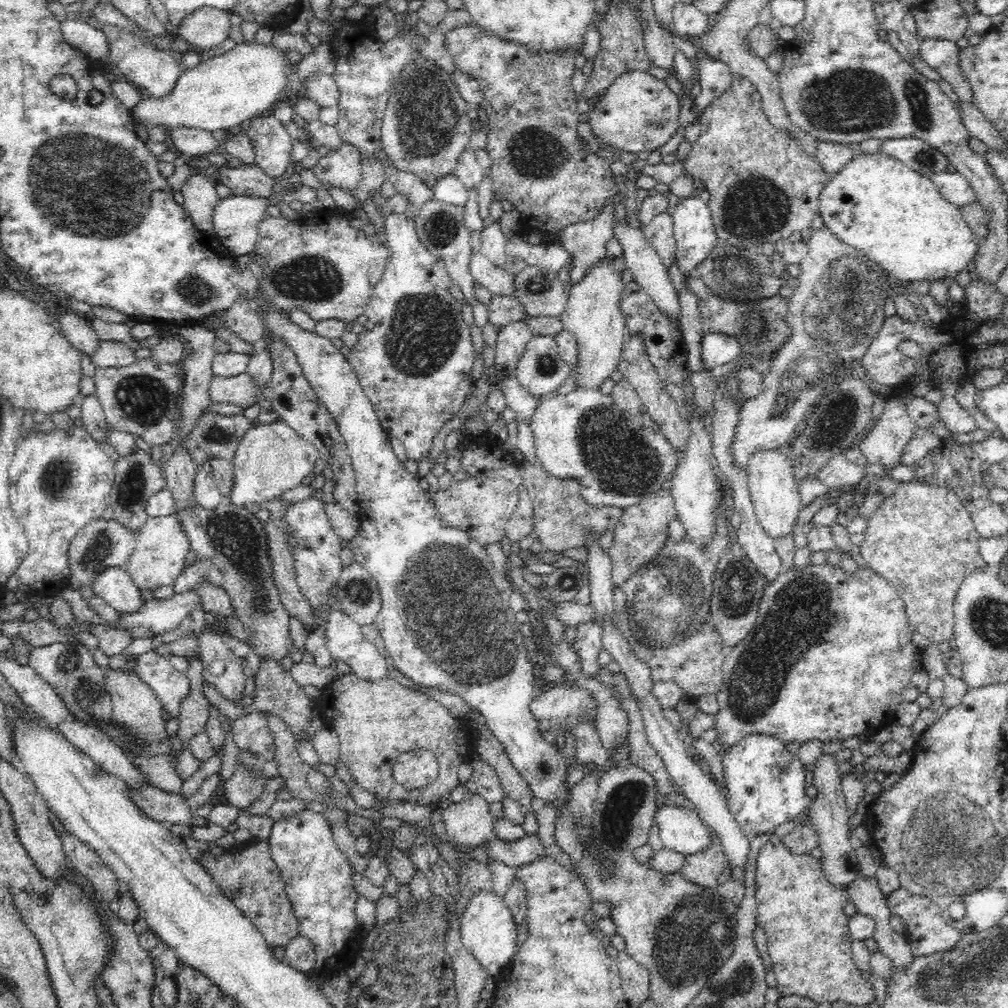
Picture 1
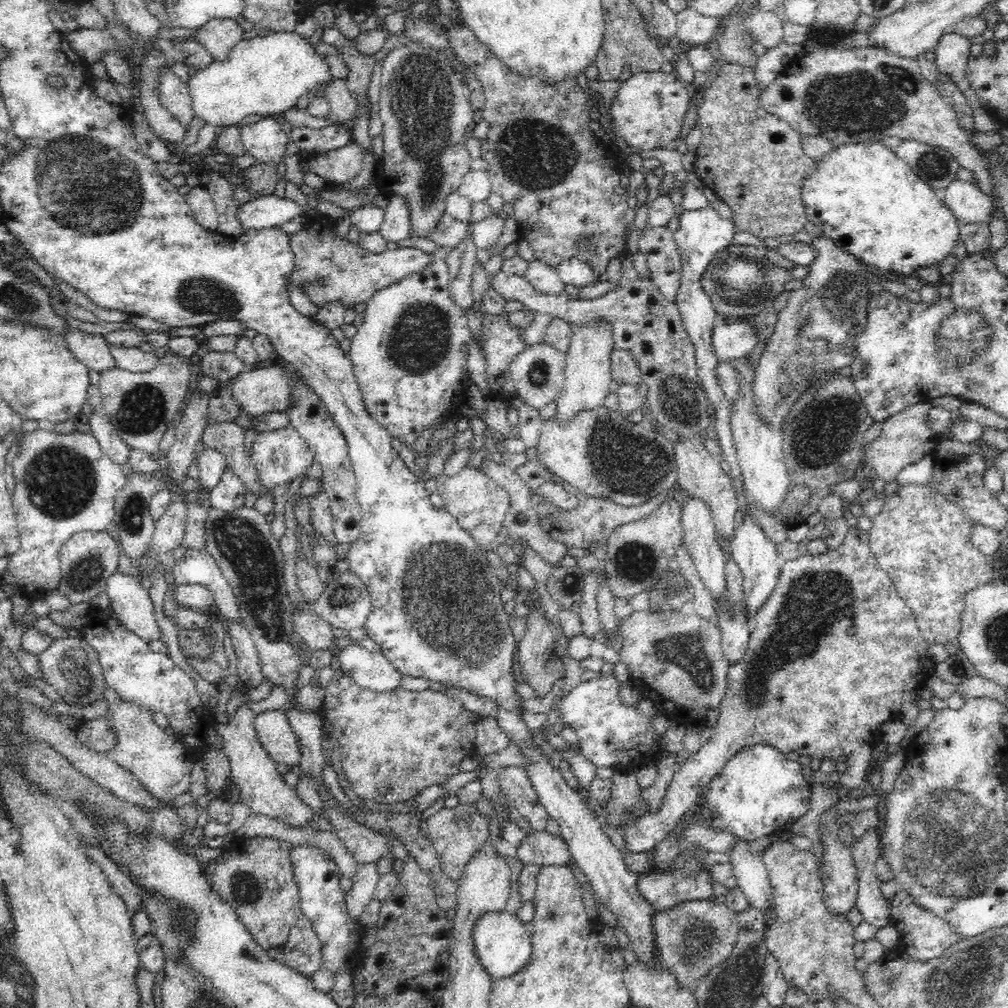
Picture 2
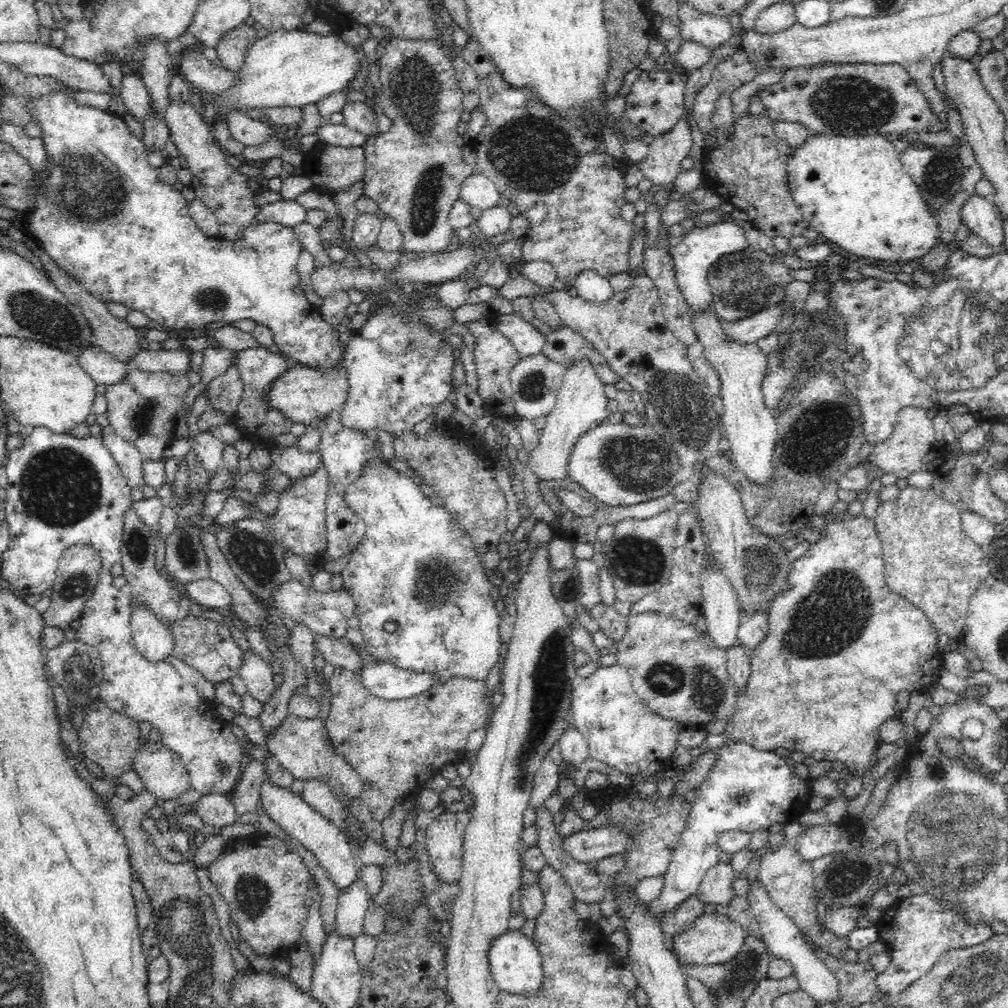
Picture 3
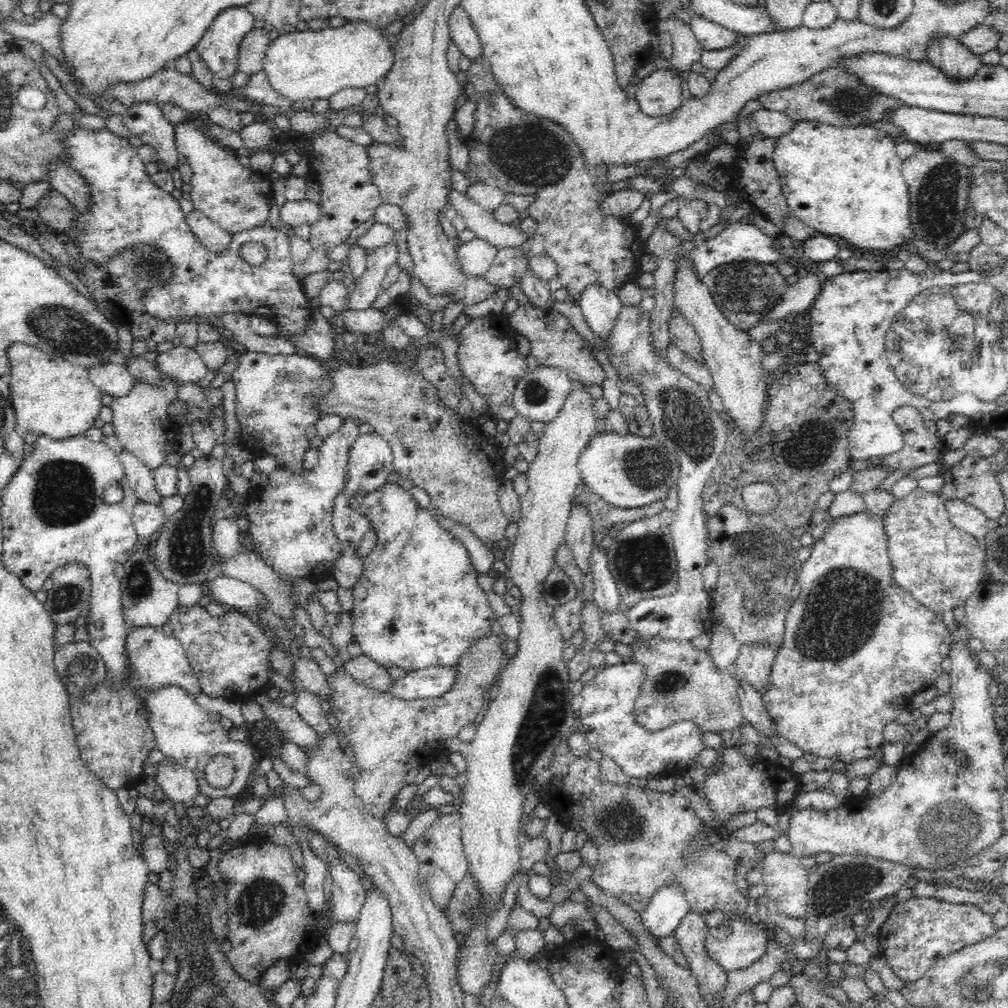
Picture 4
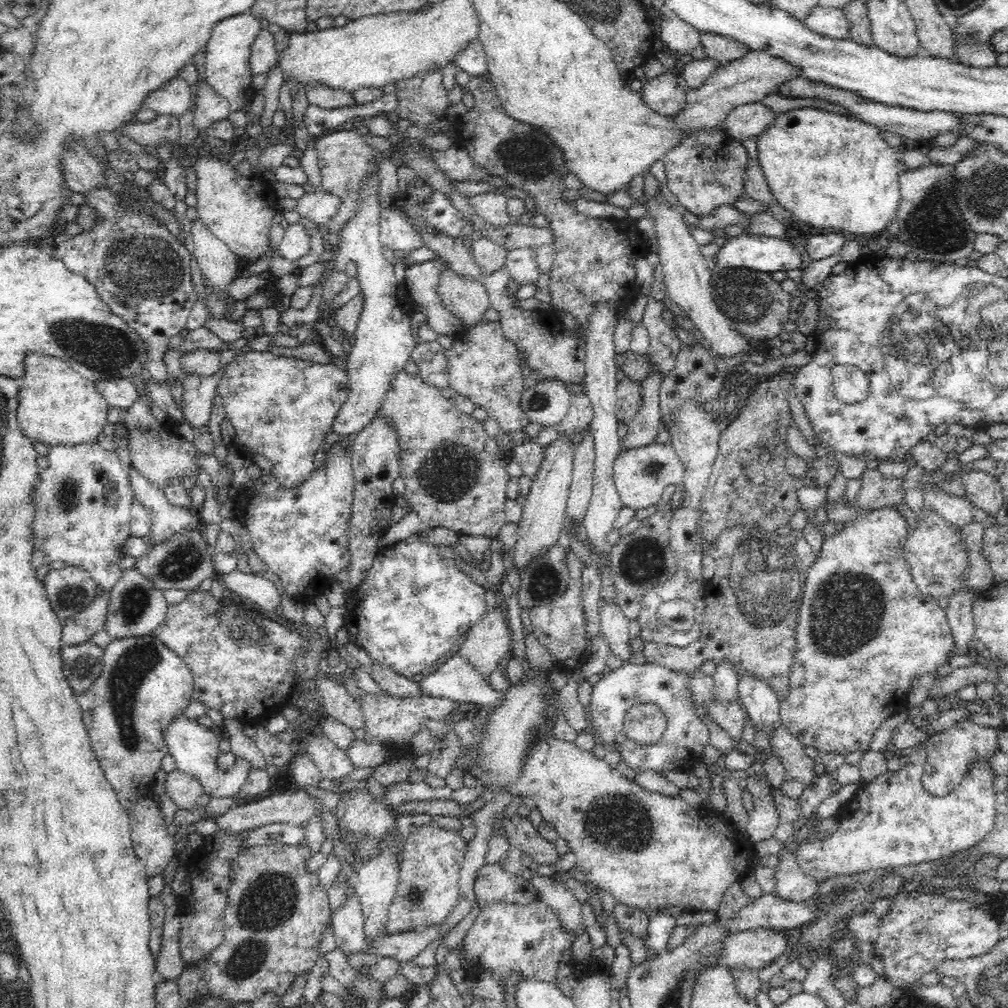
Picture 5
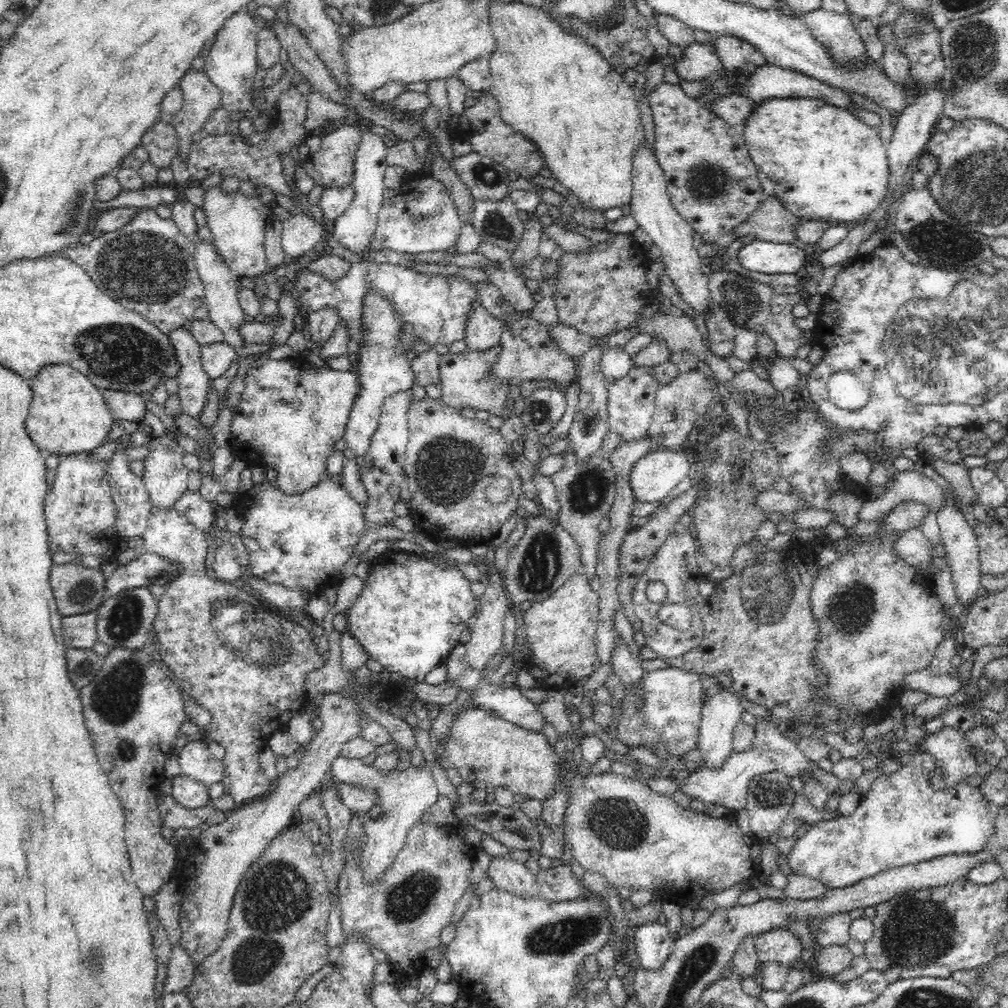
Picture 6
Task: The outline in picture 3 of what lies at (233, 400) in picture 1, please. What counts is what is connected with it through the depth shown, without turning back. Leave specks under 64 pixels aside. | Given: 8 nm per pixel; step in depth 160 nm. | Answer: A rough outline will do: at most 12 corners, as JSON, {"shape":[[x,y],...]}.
{"shape":[[294,363],[265,394],[270,408],[310,425],[345,405],[343,365]]}

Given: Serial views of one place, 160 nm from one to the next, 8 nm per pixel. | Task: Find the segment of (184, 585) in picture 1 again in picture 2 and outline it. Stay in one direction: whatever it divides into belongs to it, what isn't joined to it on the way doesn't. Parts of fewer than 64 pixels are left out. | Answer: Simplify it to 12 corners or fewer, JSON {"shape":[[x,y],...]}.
{"shape":[[181,548],[176,585],[201,584],[222,615],[241,622],[237,600],[205,550]]}

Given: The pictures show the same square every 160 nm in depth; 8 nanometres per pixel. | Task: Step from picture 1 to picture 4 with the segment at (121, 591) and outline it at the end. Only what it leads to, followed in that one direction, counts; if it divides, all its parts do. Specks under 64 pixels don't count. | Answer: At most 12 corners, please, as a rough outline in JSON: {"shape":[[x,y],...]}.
{"shape":[[161,627],[131,628],[127,675],[71,698],[81,756],[112,791],[156,745],[138,692],[201,684]]}

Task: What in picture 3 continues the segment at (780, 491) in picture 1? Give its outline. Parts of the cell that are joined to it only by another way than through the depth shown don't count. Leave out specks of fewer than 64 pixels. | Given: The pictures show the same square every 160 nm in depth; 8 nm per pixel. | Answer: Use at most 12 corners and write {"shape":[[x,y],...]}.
{"shape":[[713,306],[692,330],[721,381],[725,444],[750,482],[774,482],[767,354],[730,340]]}

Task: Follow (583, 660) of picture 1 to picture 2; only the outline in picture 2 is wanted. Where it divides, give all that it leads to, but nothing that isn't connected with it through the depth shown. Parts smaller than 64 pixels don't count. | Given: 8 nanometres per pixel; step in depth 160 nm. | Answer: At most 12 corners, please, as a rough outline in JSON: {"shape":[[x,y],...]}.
{"shape":[[584,570],[579,602],[581,634],[594,641],[601,630],[596,602],[598,578]]}

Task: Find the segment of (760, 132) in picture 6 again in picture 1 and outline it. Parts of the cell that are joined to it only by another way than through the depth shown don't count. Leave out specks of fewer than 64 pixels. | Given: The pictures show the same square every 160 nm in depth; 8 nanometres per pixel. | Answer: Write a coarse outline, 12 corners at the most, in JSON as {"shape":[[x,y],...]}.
{"shape":[[879,150],[830,174],[818,214],[902,284],[955,282],[985,242]]}

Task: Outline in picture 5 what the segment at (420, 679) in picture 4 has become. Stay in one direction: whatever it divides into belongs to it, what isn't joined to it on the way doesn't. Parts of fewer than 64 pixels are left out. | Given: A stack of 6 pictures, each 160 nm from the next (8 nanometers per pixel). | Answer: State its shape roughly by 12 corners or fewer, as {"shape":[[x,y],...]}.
{"shape":[[456,653],[418,682],[428,696],[498,708],[492,689]]}

